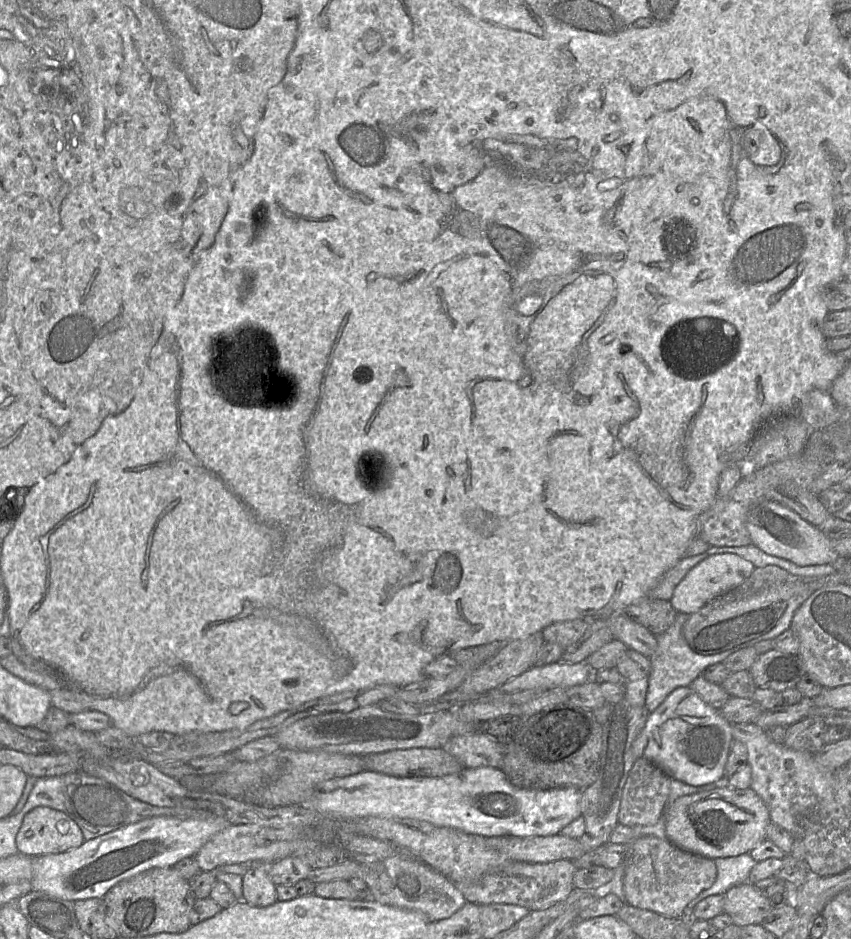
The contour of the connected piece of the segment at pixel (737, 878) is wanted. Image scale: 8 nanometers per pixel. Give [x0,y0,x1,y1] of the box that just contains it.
[681,853,757,917]

